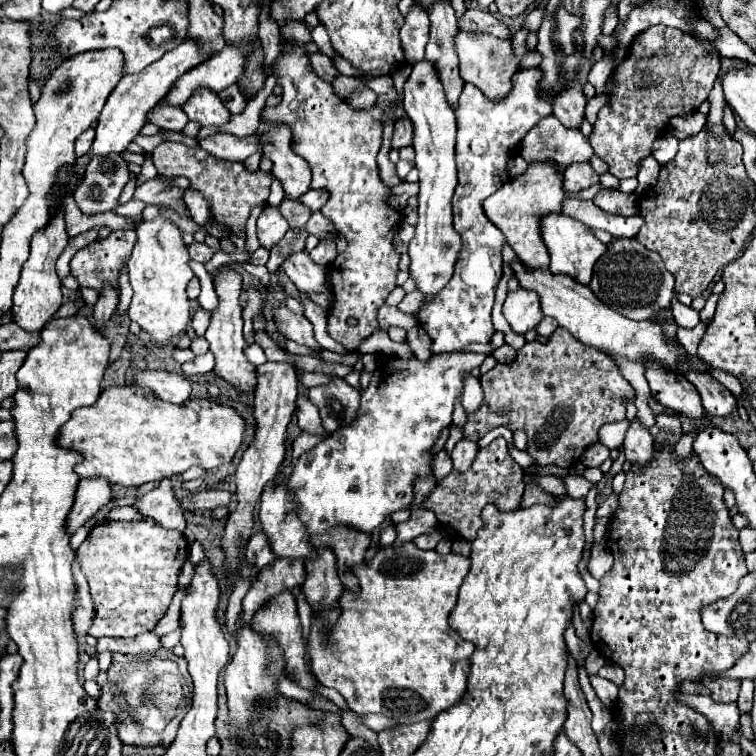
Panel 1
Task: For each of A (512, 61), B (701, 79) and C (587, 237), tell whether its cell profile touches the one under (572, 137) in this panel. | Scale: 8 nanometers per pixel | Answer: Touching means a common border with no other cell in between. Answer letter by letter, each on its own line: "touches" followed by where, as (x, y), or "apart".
A: apart
B: touches (590, 145)
C: apart

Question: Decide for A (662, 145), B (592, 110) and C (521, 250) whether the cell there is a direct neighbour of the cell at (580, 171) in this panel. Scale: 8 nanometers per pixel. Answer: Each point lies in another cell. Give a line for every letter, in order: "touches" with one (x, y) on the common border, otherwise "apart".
A: apart
B: apart
C: touches (562, 183)

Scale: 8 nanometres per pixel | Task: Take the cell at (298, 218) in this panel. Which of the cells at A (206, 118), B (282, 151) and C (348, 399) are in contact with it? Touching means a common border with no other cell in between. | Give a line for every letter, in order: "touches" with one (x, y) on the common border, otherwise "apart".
A: apart
B: touches (291, 200)
C: apart

